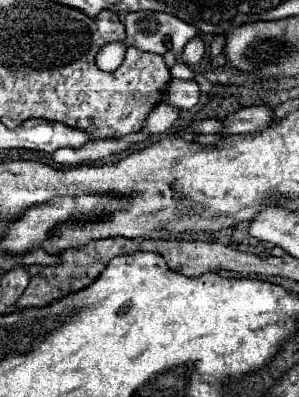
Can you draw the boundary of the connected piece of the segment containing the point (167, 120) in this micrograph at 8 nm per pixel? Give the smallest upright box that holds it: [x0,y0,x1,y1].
[139,103,179,137]

